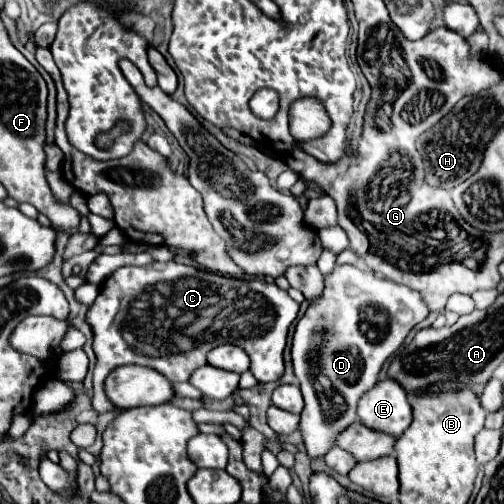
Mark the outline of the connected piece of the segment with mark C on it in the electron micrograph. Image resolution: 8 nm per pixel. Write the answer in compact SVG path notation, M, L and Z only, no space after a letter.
M154 262L150 266L144 266L144 268L138 268L138 266L122 266L118 268L110 278L106 278L102 284L100 284L100 294L96 298L96 302L92 304L92 308L88 310L86 314L86 324L92 328L94 332L94 350L96 350L96 376L94 376L94 396L92 396L92 406L94 410L100 414L100 412L108 412L108 410L114 410L114 406L110 404L110 400L106 398L104 394L104 378L110 374L110 370L118 368L118 366L124 366L124 364L140 364L140 366L148 366L148 368L154 368L158 370L162 376L166 376L170 382L186 382L190 378L190 374L200 368L202 364L206 364L206 354L216 348L216 346L222 346L222 344L234 344L234 346L240 346L248 358L250 358L250 370L254 372L256 380L258 382L276 382L280 380L280 376L284 374L284 360L282 360L282 352L286 348L286 336L288 336L288 328L290 324L294 322L294 318L298 316L298 310L300 310L300 304L296 300L292 300L286 290L280 290L276 284L268 284L264 282L262 278L252 278L252 280L246 280L246 278L232 278L232 276L222 276L222 274L216 274L216 272L208 272L208 270L200 270L192 264L180 264L180 262Z

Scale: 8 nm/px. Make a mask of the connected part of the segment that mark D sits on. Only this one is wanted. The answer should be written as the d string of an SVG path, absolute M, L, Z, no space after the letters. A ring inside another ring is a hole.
M350 264L334 266L332 274L324 278L324 292L316 304L310 304L300 318L292 340L294 374L300 380L304 396L304 410L300 414L300 430L310 458L326 454L334 446L334 438L352 422L358 420L356 404L368 392L378 378L382 364L400 348L408 332L428 316L428 308L420 300L420 294L408 286L388 281L372 270L360 270ZM384 312L388 312L388 332L384 332Z

